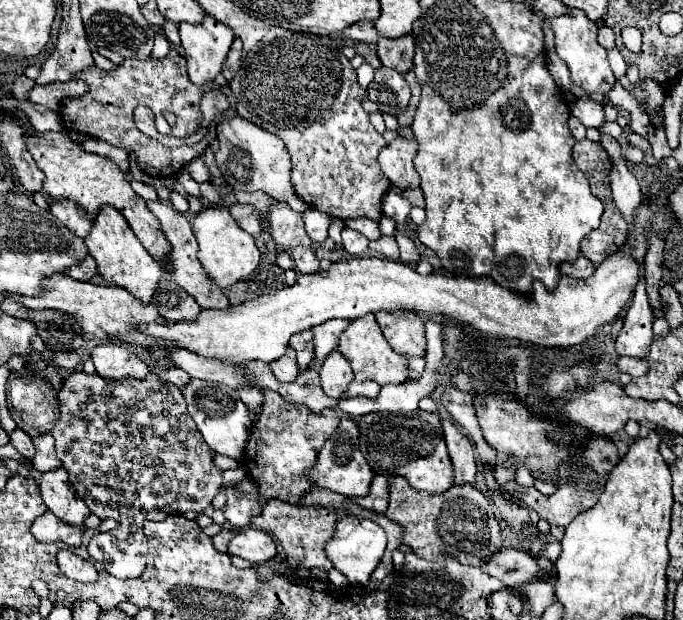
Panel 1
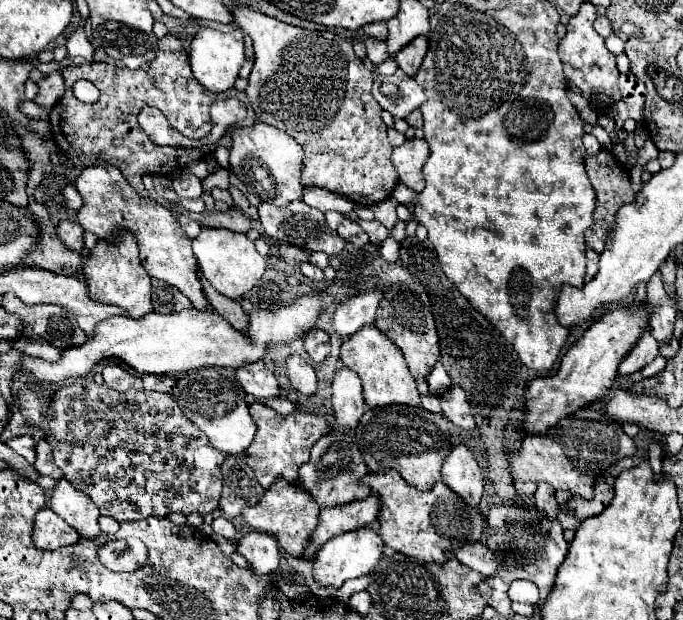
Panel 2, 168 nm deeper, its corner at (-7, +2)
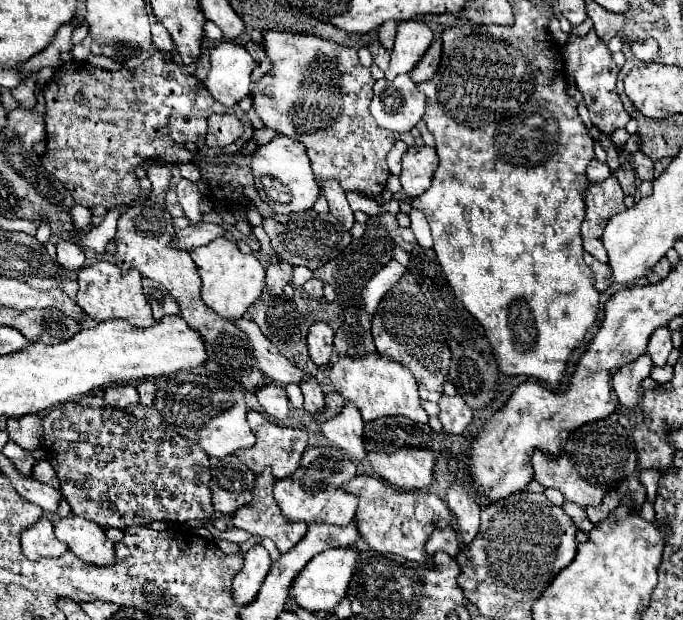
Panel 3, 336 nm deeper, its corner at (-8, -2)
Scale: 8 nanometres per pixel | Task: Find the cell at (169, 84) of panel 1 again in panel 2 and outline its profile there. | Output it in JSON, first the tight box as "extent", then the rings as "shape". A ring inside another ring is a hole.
{"extent":[48,34,255,192],"shape":[[[166,34],[166,38],[158,42],[158,46],[160,46],[160,54],[150,62],[148,70],[138,68],[132,72],[127,67],[120,68],[112,64],[102,64],[102,62],[66,66],[62,70],[64,82],[66,82],[66,94],[56,104],[56,108],[52,108],[48,122],[50,122],[50,130],[52,130],[52,138],[56,146],[72,164],[70,170],[66,172],[66,180],[70,184],[74,184],[74,180],[78,178],[78,174],[82,174],[86,166],[112,164],[112,166],[118,166],[118,170],[128,180],[128,184],[140,192],[142,190],[140,180],[144,174],[174,174],[184,168],[180,158],[188,150],[172,148],[172,146],[158,146],[140,128],[136,120],[136,112],[140,112],[144,104],[156,107],[162,114],[166,114],[168,122],[188,138],[204,138],[210,132],[210,114],[208,114],[210,104],[214,100],[228,97],[236,97],[246,105],[247,116],[237,126],[251,127],[255,124],[254,109],[244,92],[235,88],[220,94],[212,94],[210,90],[202,92],[204,86],[196,82],[190,67],[188,52],[184,50],[178,38],[172,34]],[[80,78],[96,84],[96,88],[100,90],[98,102],[84,104],[74,98],[72,82]]]}

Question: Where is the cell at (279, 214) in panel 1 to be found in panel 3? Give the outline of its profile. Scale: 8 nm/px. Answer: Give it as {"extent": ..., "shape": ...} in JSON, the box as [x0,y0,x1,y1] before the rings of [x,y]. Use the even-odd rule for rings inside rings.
{"extent":[265,262,293,294],"shape":[[[275,262],[267,268],[265,282],[267,282],[267,288],[271,294],[281,294],[283,286],[289,284],[291,278],[293,278],[293,266],[287,262]]]}

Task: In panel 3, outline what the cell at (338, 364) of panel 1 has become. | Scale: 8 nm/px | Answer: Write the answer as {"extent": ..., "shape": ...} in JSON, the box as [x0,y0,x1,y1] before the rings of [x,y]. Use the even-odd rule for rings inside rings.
{"extent":[321,402,363,460],"shape":[[[345,402],[341,414],[321,424],[321,432],[337,448],[343,448],[351,460],[363,460],[363,418],[353,402]]]}

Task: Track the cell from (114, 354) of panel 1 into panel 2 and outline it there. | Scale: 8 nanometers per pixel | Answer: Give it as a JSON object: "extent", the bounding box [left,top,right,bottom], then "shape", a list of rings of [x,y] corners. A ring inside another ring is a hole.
{"extent":[102,364,142,392],"shape":[[[106,364],[102,368],[102,378],[112,390],[120,390],[120,392],[126,392],[130,388],[142,390],[142,380],[136,374],[130,374],[116,364]]]}

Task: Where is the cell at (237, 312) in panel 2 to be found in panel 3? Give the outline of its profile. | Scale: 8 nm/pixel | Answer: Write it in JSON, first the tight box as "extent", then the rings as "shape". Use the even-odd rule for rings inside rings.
{"extent":[233,318,309,384],"shape":[[[235,318],[233,324],[241,330],[245,330],[245,336],[249,340],[249,346],[253,350],[253,356],[257,360],[257,366],[259,370],[271,378],[273,382],[279,382],[279,384],[299,384],[301,378],[309,376],[307,372],[295,368],[277,348],[275,344],[271,344],[259,330],[259,326],[247,318]]]}

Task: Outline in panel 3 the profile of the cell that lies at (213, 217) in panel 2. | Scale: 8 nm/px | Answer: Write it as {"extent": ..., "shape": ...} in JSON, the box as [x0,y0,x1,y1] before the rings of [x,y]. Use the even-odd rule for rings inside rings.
{"extent":[173,224,225,250],"shape":[[[193,224],[193,226],[187,226],[183,230],[177,230],[175,232],[175,242],[173,246],[177,248],[185,248],[185,250],[193,250],[197,246],[205,246],[209,242],[213,242],[217,236],[223,236],[225,230],[223,226],[219,224]]]}

